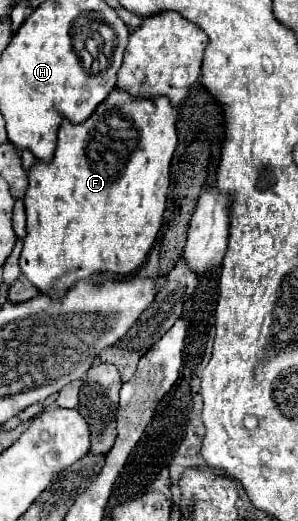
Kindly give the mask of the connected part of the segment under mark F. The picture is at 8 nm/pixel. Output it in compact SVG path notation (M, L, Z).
M113 88L109 98L105 98L105 102L101 102L101 106L97 106L97 110L85 122L75 124L75 122L69 122L63 118L63 122L59 126L59 142L57 142L53 160L51 162L35 160L27 172L29 188L23 198L25 212L27 212L27 236L25 236L25 244L21 250L19 266L21 266L21 272L31 280L31 284L35 284L45 294L57 296L57 294L63 294L77 280L87 278L93 272L119 272L119 274L135 272L145 262L145 258L147 258L149 250L153 248L155 238L161 230L161 224L163 224L163 210L165 210L165 202L167 202L165 196L167 196L167 188L169 188L169 164L171 164L175 148L177 148L177 112L167 98L139 98L139 96L127 94L121 88Z

